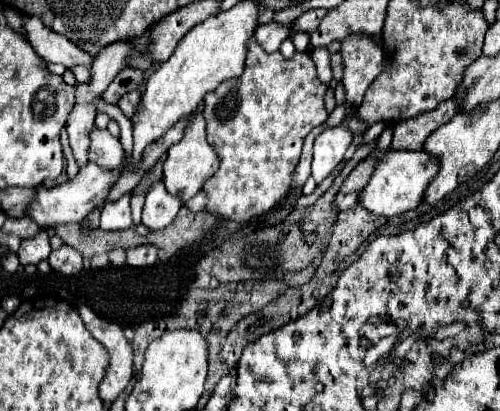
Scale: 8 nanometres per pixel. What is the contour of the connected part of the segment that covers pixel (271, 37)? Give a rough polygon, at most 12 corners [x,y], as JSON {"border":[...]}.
{"border":[[293,22],[289,24],[261,24],[255,30],[257,42],[267,52],[279,50],[289,38]]}

